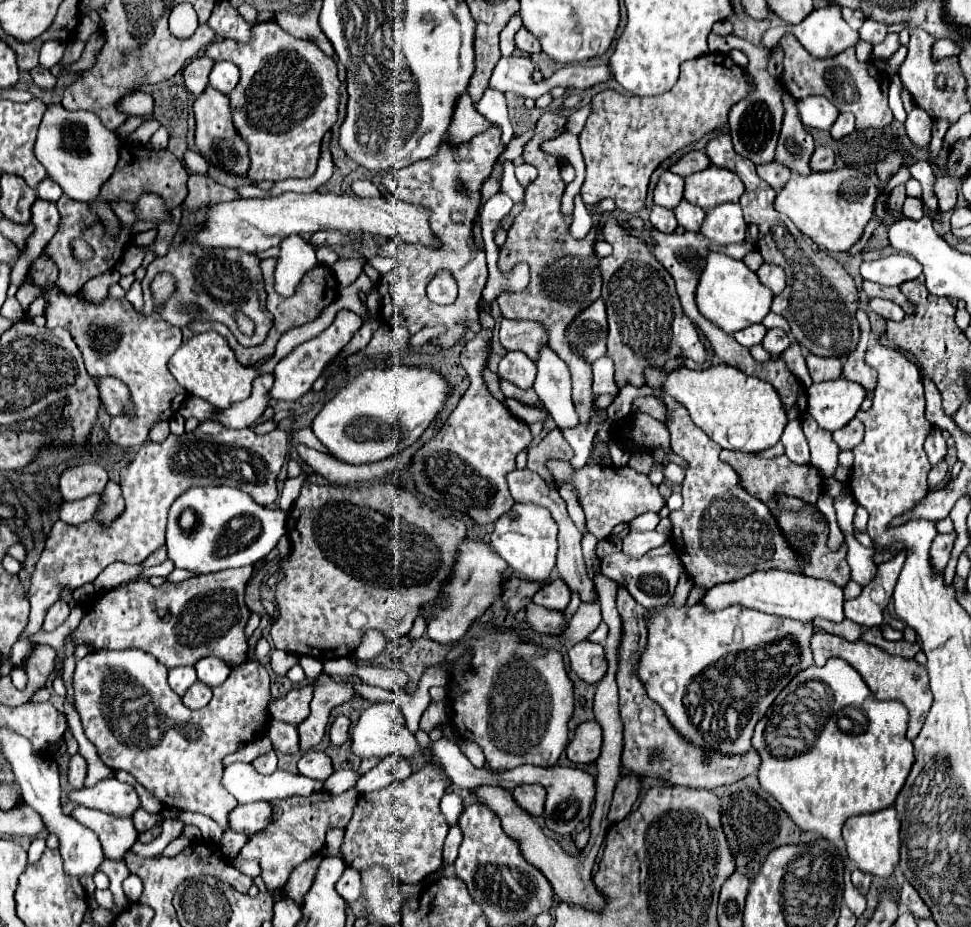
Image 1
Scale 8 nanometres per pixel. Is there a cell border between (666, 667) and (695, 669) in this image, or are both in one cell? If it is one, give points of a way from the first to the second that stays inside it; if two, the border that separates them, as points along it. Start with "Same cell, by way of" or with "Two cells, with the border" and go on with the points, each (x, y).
Same cell, by way of (673, 660)

